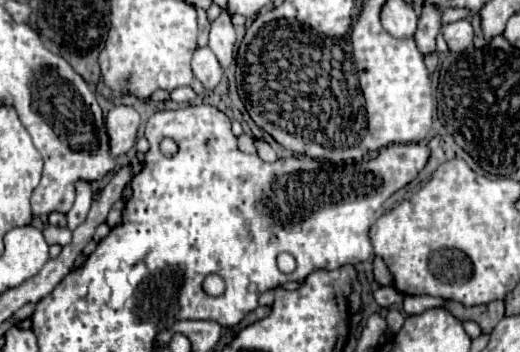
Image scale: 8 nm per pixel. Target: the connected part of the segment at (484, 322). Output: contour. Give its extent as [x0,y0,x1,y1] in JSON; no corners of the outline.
[442,300,504,334]

